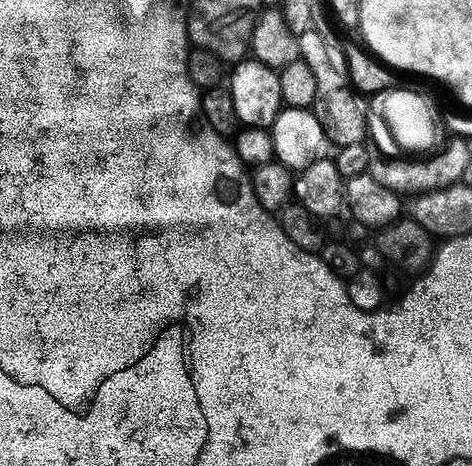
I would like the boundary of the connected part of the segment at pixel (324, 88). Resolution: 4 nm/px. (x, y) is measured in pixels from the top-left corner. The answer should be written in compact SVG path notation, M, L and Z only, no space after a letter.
M307 29L303 35L298 36L299 50L303 62L311 66L311 71L315 73L315 102L312 111L315 118L319 118L319 126L323 126L323 134L330 145L342 148L352 144L360 144L366 139L365 131L369 128L369 104L364 95L358 92L357 87L351 82L344 51L340 47L333 48L333 44L324 36L324 31Z

